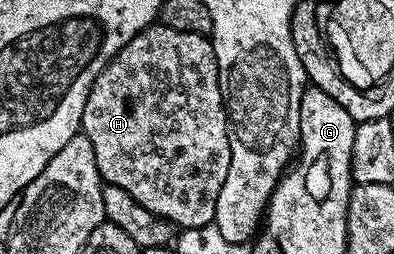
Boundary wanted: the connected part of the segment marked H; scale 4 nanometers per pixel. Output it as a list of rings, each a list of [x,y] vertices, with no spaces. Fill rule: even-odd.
[[[152,24],[133,36],[91,86],[81,132],[93,144],[99,175],[106,185],[125,188],[137,204],[176,228],[214,223],[217,196],[229,176],[231,131],[219,87],[217,56],[208,35]]]

